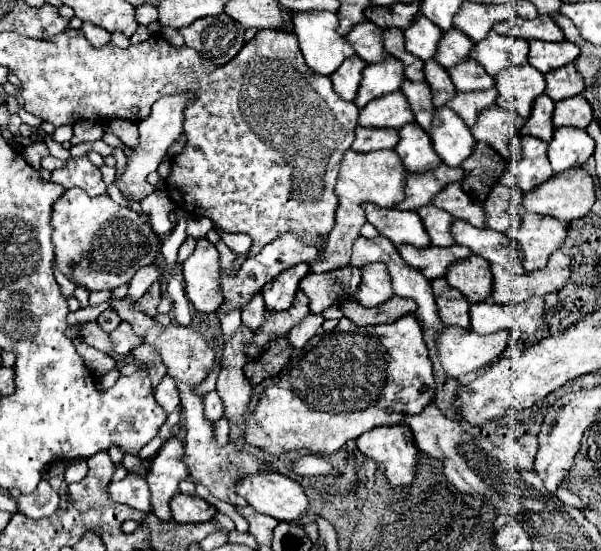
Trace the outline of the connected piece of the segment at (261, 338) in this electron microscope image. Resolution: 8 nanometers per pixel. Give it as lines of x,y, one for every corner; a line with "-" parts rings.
302,292
296,294
294,306
290,306
290,310
284,310
284,312
266,310
264,312
266,320
254,332
254,342
250,342
250,346
246,346
246,354
250,354
250,358
258,358
262,354
262,350
266,350
266,346
268,346
270,340
274,340
276,336
288,334
290,328
294,328
308,312
310,312
308,298

